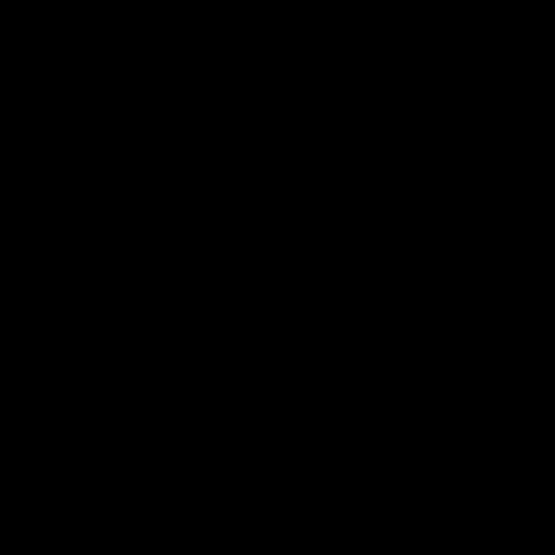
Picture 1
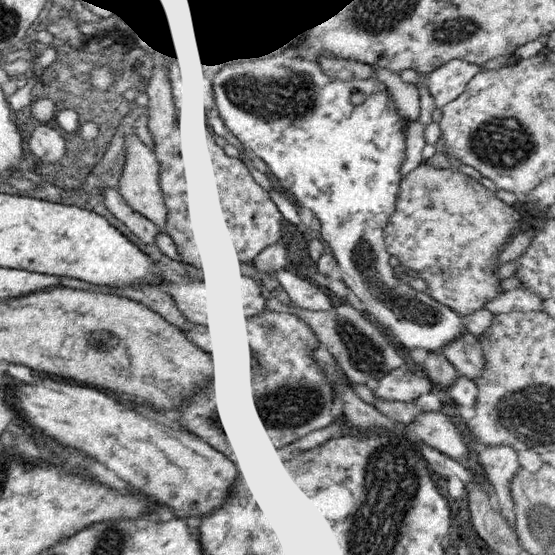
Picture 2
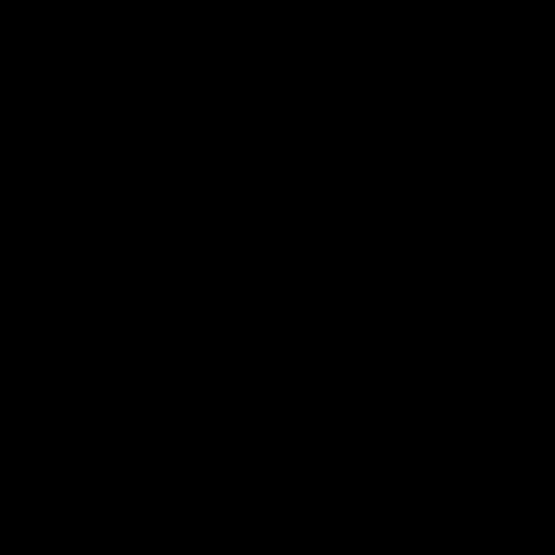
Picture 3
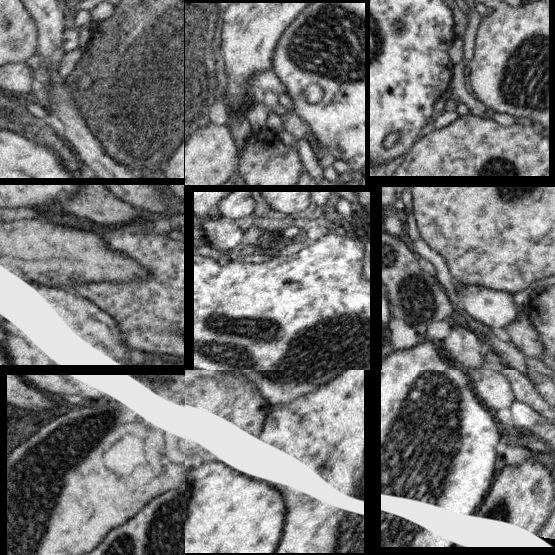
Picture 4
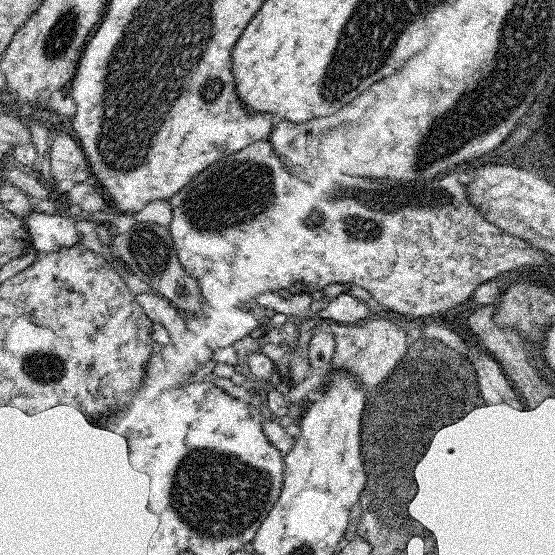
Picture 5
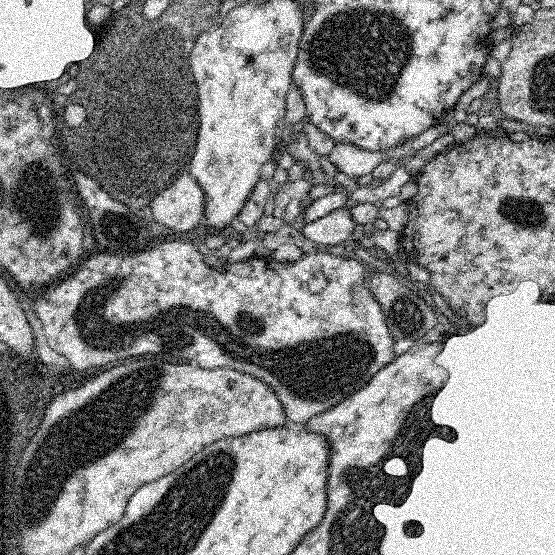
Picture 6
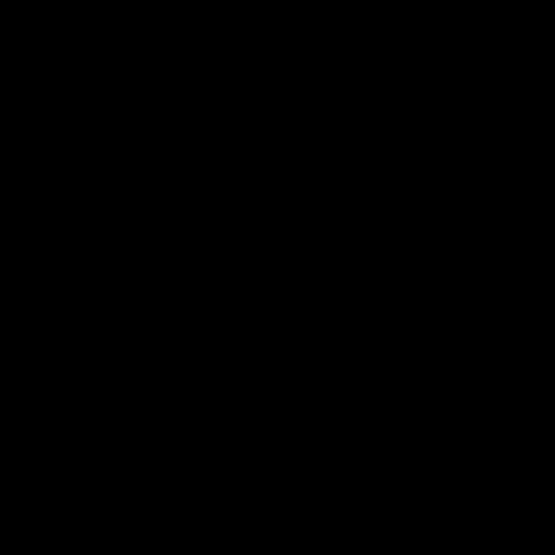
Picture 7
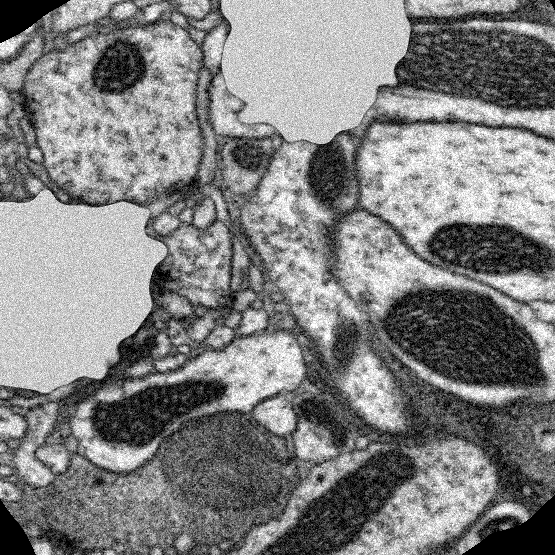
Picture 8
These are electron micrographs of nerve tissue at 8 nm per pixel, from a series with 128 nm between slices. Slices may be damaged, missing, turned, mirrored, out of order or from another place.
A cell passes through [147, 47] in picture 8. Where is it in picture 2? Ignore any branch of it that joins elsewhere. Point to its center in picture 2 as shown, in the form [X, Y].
[447, 226]

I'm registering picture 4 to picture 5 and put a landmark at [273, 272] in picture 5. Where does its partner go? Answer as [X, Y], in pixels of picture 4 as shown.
[304, 264]

